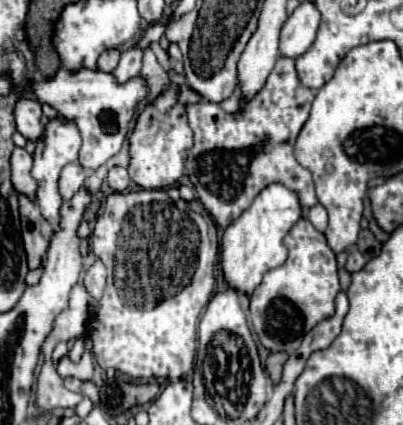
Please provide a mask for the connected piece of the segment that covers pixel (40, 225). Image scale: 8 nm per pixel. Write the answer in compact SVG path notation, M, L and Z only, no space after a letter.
M19 196L19 212L21 212L21 234L27 252L27 264L29 270L37 270L43 266L43 260L47 256L53 226L41 216L39 206L31 202L27 196Z

